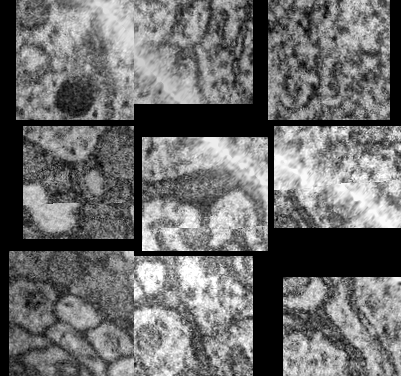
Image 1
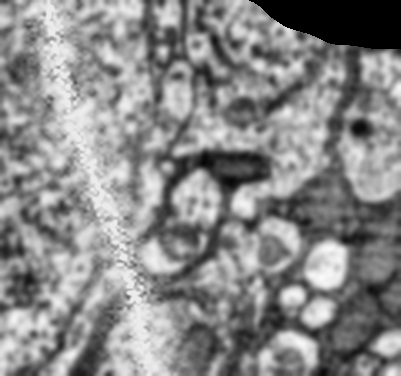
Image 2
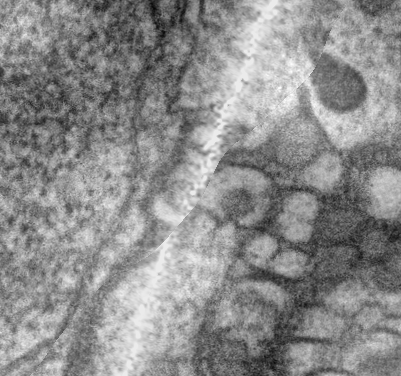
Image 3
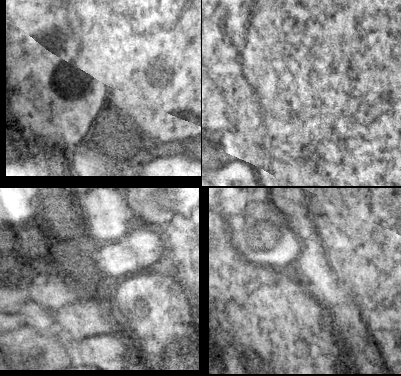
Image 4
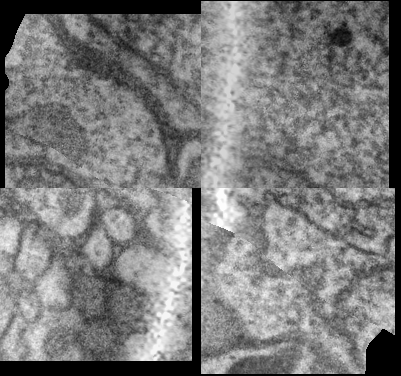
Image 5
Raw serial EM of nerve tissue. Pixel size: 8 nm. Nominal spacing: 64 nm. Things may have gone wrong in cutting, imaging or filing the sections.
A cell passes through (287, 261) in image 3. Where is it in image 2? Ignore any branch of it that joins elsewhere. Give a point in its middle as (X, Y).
(319, 308)

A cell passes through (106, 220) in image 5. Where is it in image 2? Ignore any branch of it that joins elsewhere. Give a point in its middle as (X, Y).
(288, 299)

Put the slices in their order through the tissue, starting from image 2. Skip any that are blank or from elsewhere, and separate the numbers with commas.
2, 1, 4, 3, 5

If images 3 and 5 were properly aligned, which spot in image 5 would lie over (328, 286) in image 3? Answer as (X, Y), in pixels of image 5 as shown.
(65, 283)

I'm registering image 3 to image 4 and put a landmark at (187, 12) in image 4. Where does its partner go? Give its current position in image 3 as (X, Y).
(220, 1)

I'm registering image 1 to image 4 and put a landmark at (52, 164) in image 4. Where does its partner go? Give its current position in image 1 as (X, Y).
(61, 179)

